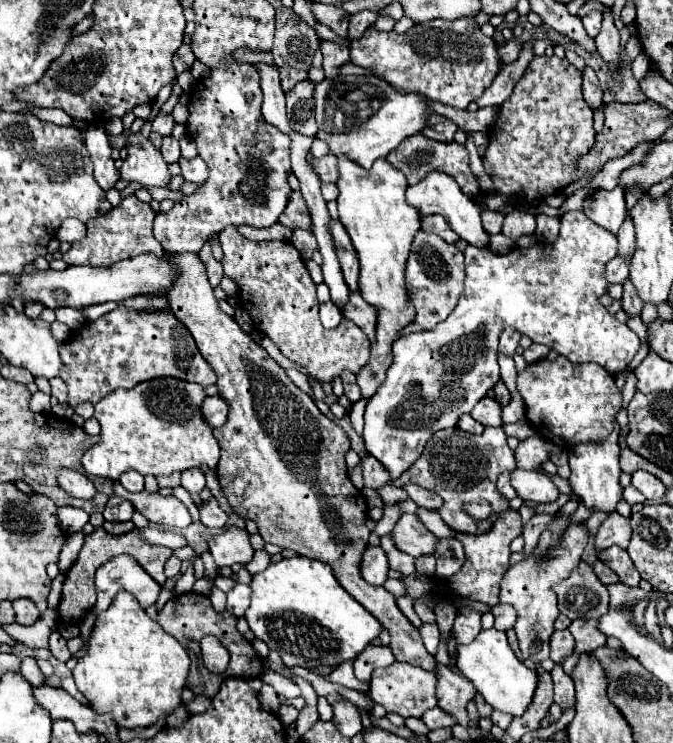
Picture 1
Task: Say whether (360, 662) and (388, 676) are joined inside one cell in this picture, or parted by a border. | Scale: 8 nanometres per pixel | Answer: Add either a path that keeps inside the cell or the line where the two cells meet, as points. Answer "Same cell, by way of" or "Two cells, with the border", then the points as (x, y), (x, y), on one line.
Two cells, with the border (370, 682), (373, 671), (375, 671), (376, 668), (388, 667), (389, 665), (394, 664), (396, 660)

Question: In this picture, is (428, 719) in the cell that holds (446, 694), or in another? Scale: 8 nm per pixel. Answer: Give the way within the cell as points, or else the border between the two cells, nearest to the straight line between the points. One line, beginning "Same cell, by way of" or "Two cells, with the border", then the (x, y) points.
Two cells, with the border (437, 706), (439, 707), (439, 709), (442, 709), (445, 713), (448, 713), (448, 716), (453, 717), (453, 719), (455, 719), (456, 721), (456, 724)

